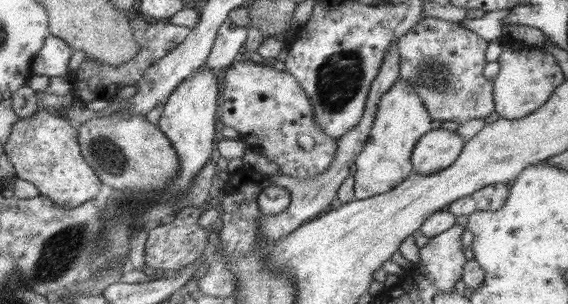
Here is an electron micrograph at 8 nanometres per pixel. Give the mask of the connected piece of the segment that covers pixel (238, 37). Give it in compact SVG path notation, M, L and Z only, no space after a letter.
M230 18L223 21L219 28L218 35L214 41L210 57L206 61L207 67L217 73L224 71L229 65L235 62L243 43L246 42L248 28L233 23Z

